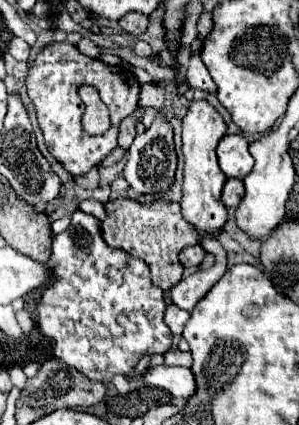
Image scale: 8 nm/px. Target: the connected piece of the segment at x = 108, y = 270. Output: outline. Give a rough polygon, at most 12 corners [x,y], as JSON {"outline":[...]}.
{"outline":[[77,209],[37,327],[89,379],[171,349],[145,261]]}

